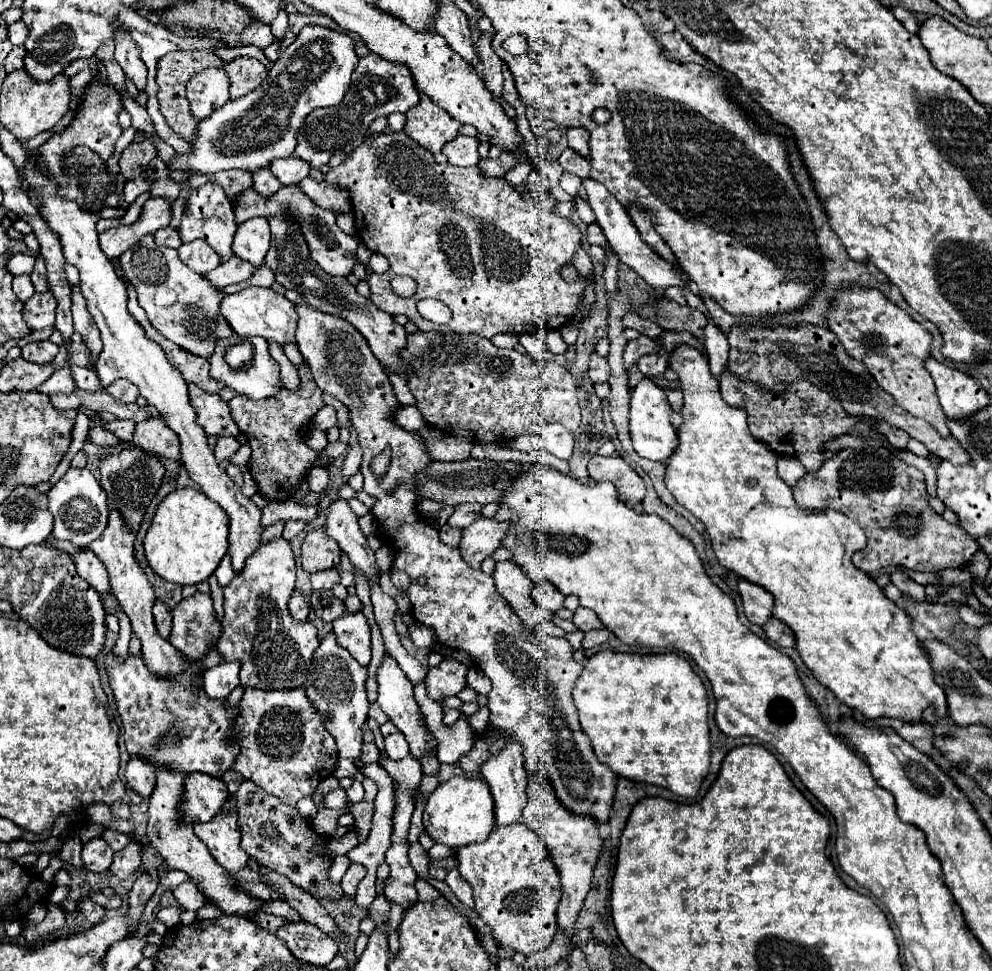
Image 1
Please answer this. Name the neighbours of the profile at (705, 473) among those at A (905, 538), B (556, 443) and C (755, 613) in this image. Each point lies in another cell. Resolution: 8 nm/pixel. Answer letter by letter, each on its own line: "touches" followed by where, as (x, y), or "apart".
A: touches (848, 518)
B: apart
C: touches (764, 588)

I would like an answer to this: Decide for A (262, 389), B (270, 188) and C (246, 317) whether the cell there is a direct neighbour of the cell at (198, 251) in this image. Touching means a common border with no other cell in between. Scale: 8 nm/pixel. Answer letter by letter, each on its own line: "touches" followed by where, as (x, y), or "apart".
A: apart
B: apart
C: apart

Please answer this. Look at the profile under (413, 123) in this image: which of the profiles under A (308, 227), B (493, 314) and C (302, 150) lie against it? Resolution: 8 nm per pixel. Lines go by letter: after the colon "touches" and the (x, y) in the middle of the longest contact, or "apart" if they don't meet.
A: apart
B: touches (418, 143)
C: touches (413, 106)

